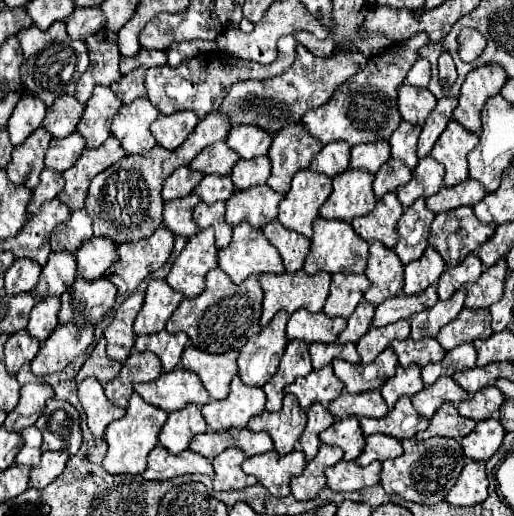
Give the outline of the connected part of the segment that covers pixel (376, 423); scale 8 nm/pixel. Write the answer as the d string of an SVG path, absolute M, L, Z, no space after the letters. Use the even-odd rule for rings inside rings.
M399 397L395 407L381 419L359 419L361 429L365 435L375 435L375 433L383 433L395 439L411 439L417 431L423 431L429 421L419 415L415 411L415 407L411 405L409 397Z

